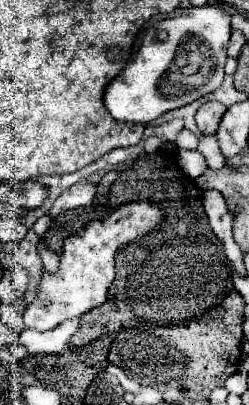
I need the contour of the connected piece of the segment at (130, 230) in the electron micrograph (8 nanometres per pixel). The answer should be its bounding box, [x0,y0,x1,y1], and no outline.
[24,199,162,331]

